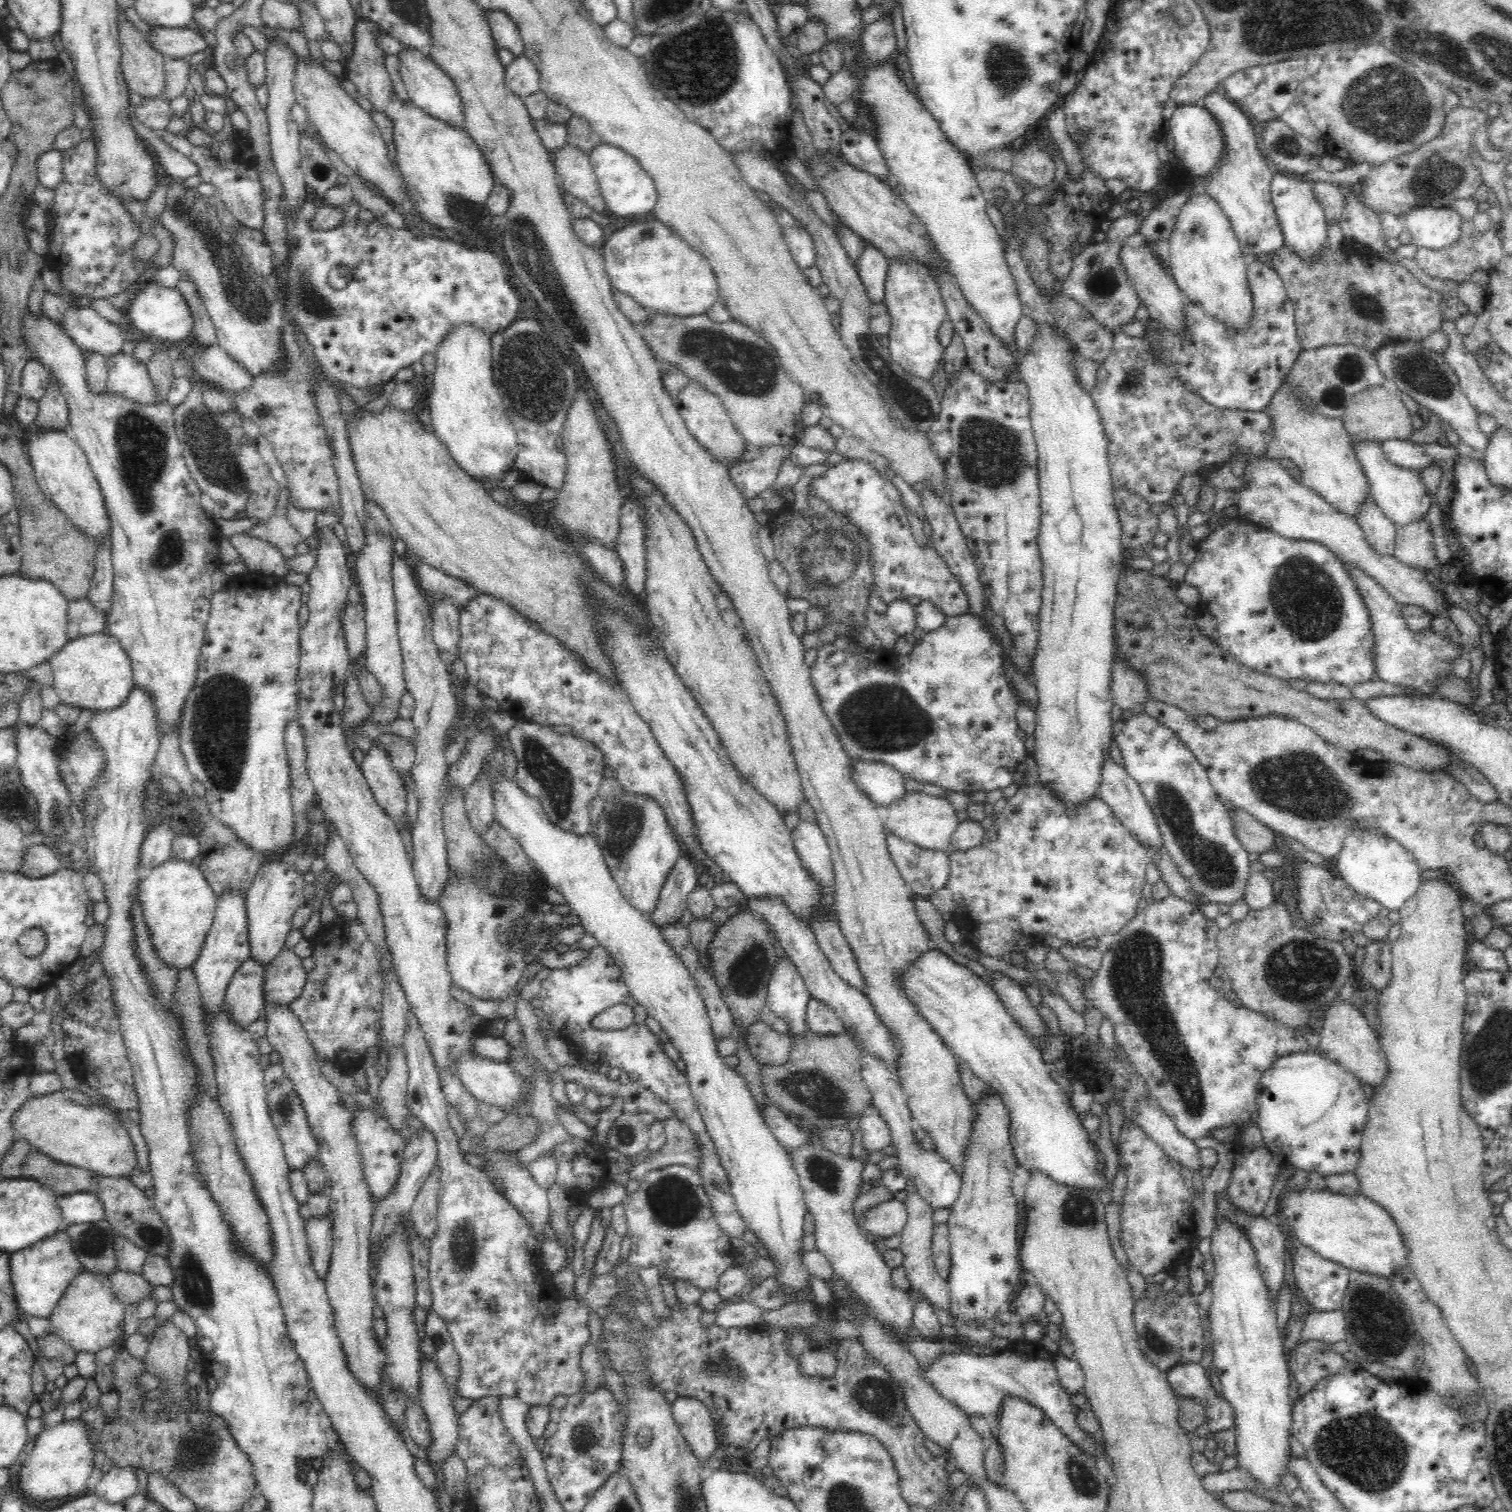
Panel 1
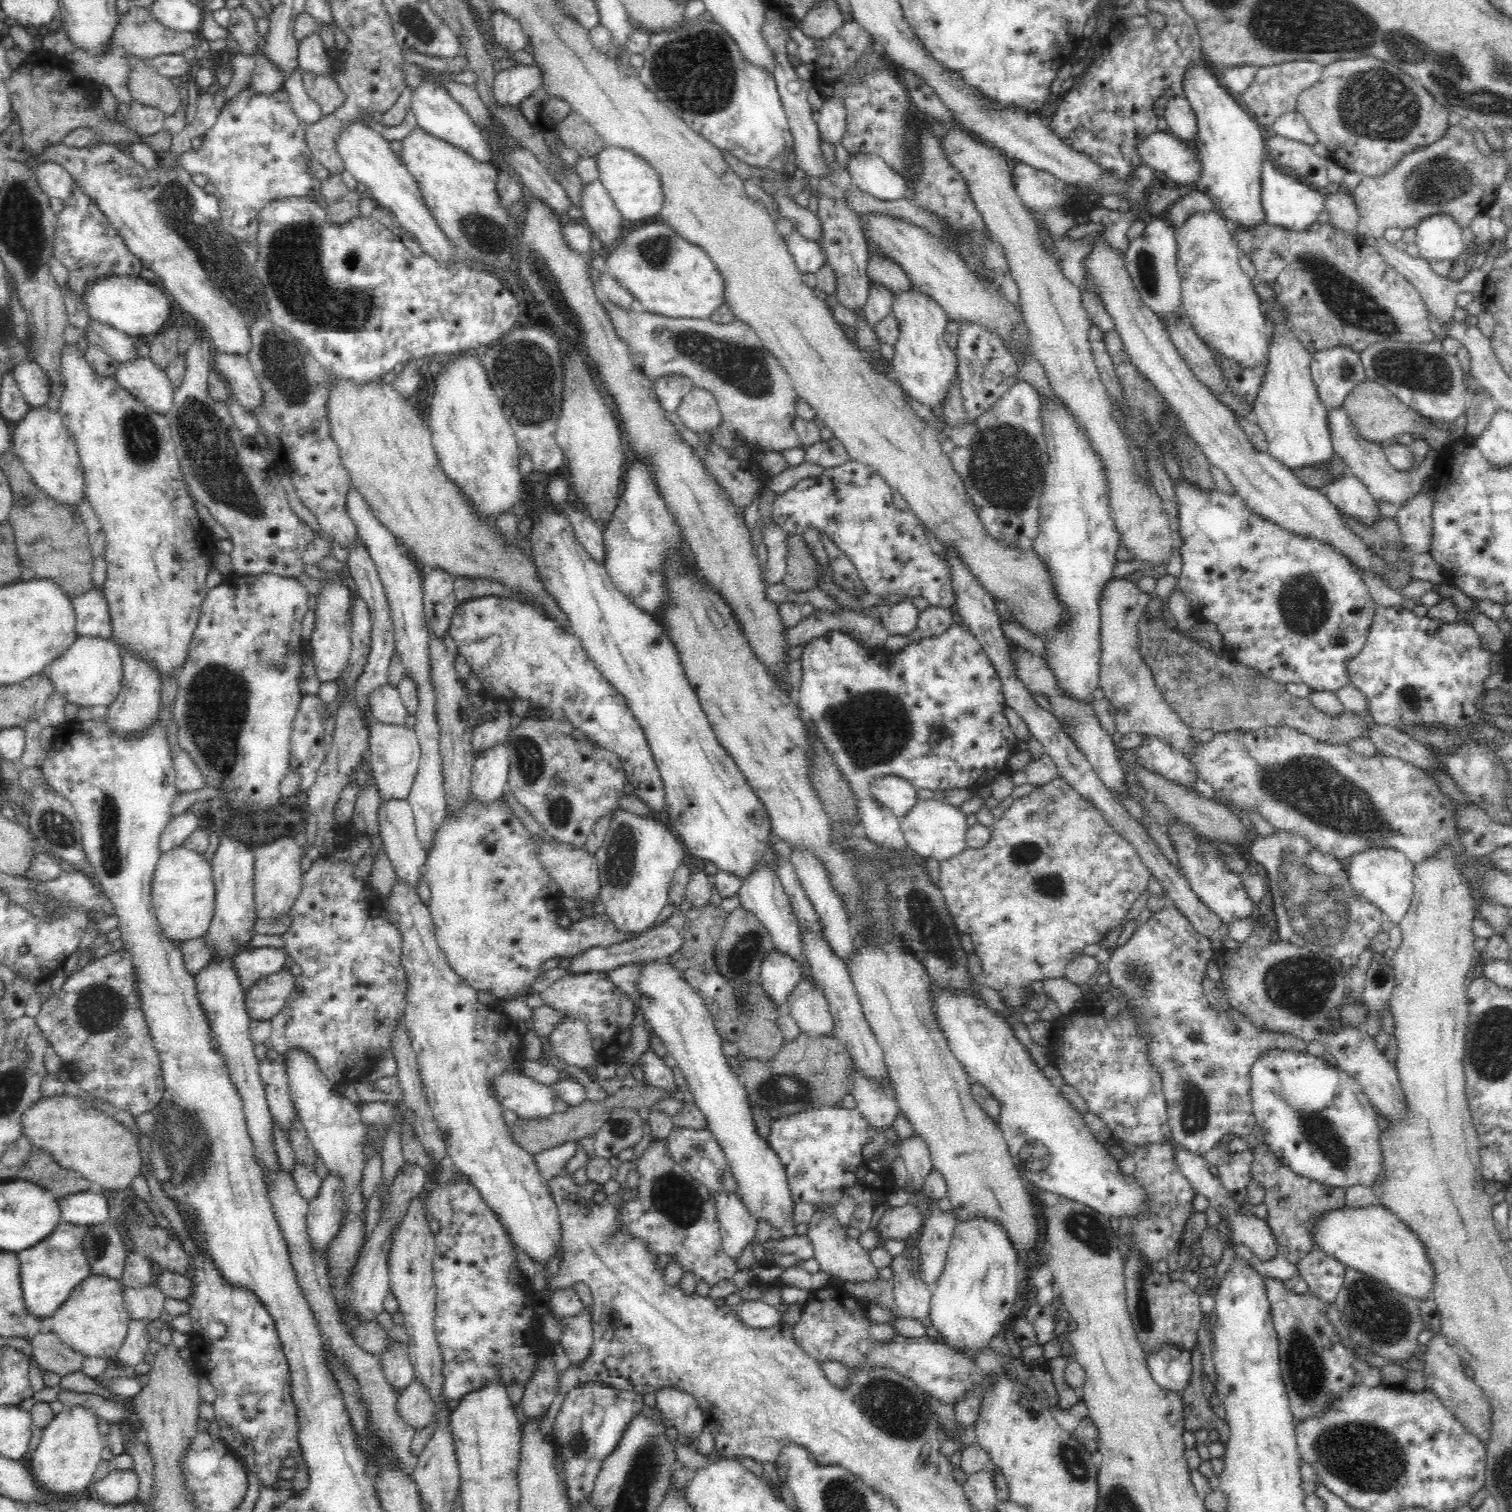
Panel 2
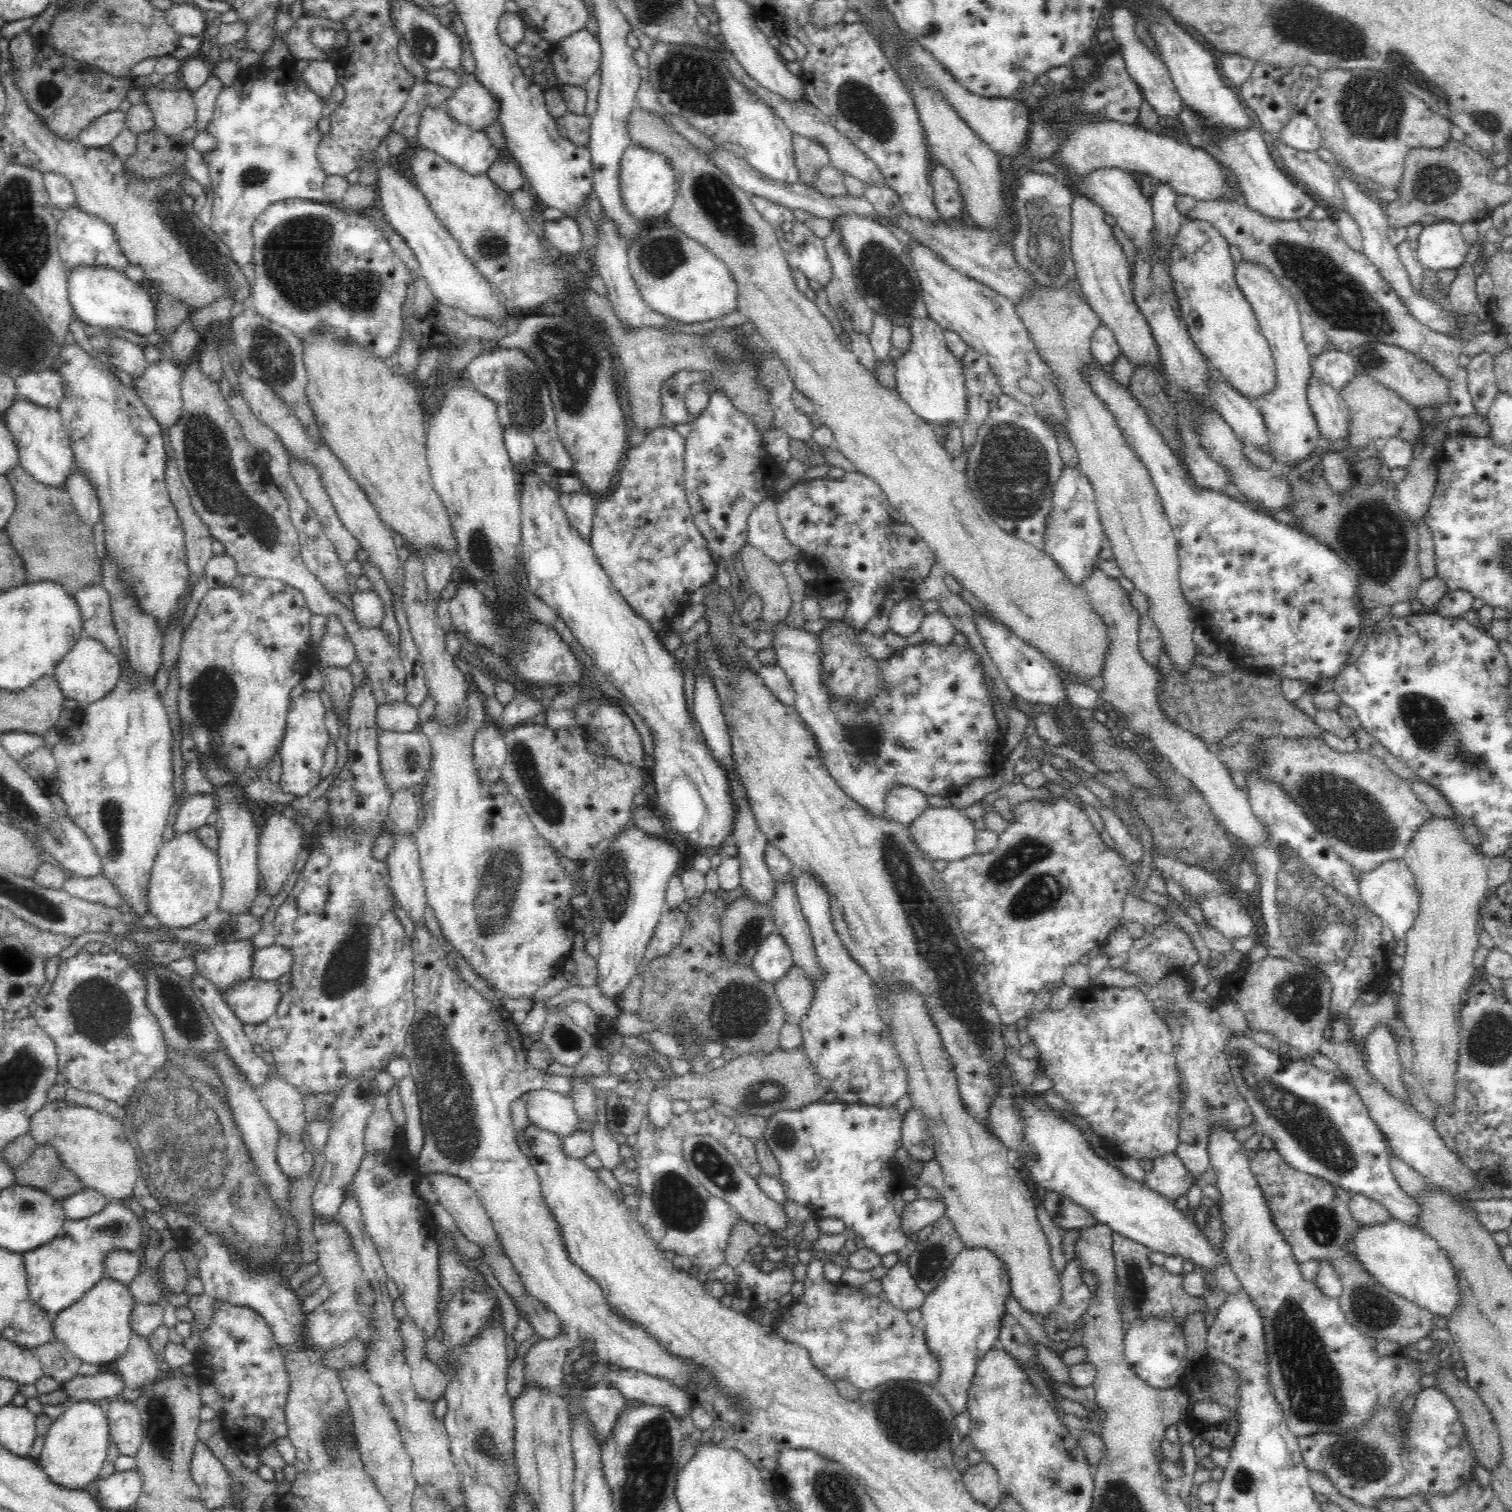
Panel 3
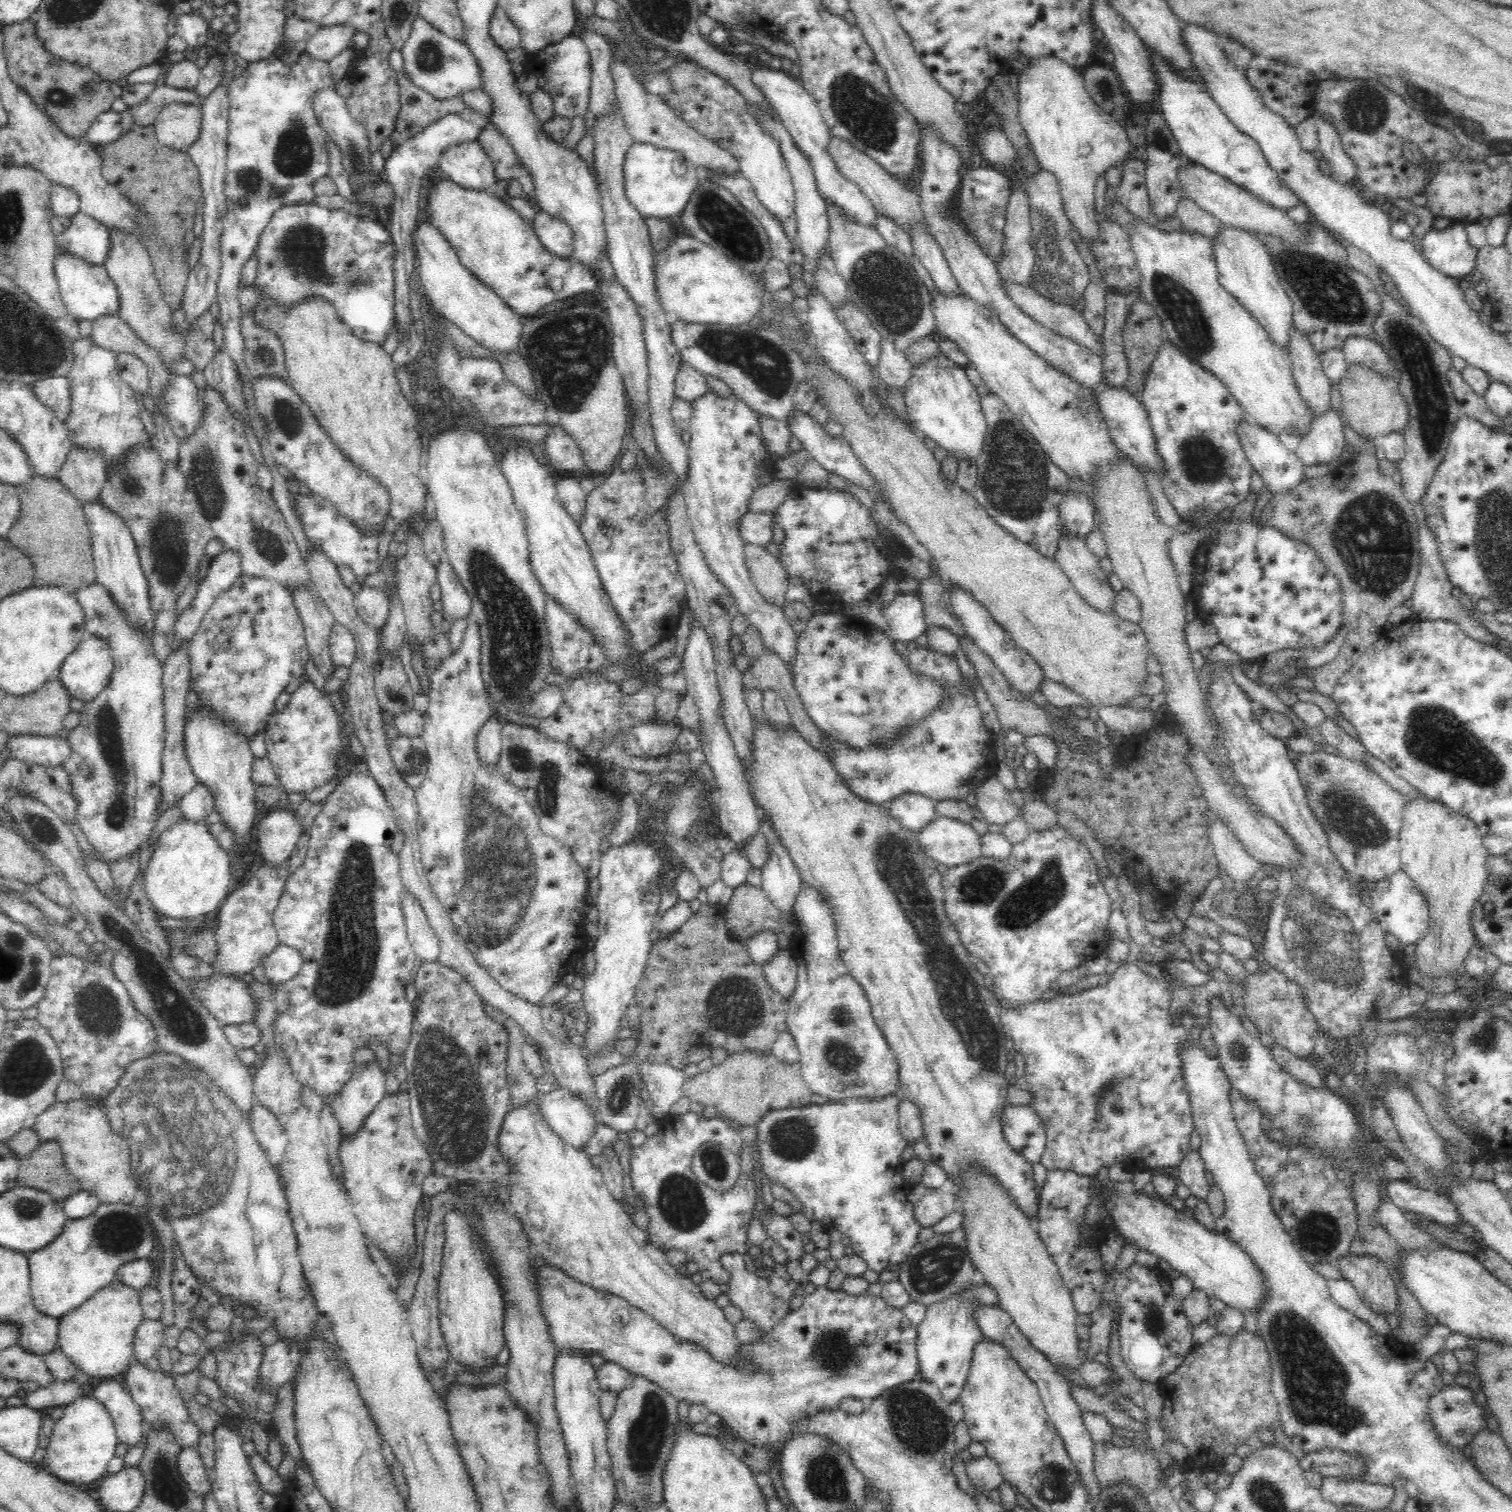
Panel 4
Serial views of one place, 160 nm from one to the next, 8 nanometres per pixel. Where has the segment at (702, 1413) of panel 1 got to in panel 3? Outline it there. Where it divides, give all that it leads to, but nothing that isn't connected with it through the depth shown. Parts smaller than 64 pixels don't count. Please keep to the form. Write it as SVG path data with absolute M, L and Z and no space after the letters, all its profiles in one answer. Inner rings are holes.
M595 1363L588 1368L587 1377L590 1382L606 1381L612 1383L628 1402L651 1402L665 1406L677 1417L691 1416L692 1399L678 1387L672 1387L666 1379L648 1375L634 1369L613 1368L613 1365Z

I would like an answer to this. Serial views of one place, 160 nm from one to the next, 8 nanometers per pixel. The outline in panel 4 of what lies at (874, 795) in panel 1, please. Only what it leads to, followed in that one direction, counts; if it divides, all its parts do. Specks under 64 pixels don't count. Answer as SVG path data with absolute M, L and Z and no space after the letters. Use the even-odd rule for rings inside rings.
M906 794L892 800L888 805L890 815L908 830L919 833L930 824L936 812L936 802L918 794Z

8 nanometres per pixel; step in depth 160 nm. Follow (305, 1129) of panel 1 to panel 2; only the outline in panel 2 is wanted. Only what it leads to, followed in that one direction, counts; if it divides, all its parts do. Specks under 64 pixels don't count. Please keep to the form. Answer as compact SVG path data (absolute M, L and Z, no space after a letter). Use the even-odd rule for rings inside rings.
M264 1057L258 1059L258 1073L271 1116L285 1132L298 1113L292 1102L285 1063Z

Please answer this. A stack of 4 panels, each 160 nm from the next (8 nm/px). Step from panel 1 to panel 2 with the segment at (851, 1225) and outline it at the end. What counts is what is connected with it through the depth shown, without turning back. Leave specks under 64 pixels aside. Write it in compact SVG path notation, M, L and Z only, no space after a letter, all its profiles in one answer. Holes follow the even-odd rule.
M831 1208L823 1210L826 1213L826 1220L818 1226L808 1229L806 1234L813 1245L815 1259L819 1263L820 1271L824 1271L832 1277L842 1279L842 1282L864 1283L878 1279L877 1266L872 1264L868 1257L868 1251L860 1246L857 1239L849 1238L844 1227L831 1216Z

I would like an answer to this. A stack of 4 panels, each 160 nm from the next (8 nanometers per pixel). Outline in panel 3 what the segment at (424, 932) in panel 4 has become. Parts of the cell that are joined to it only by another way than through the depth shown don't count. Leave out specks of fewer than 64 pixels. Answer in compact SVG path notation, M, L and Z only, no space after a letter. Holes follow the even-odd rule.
M396 832L396 844L385 858L386 865L390 872L390 887L393 890L395 900L400 908L404 910L408 918L416 927L426 927L424 914L427 904L425 885L422 879L420 861L418 858L418 847L416 846L415 835L400 835Z

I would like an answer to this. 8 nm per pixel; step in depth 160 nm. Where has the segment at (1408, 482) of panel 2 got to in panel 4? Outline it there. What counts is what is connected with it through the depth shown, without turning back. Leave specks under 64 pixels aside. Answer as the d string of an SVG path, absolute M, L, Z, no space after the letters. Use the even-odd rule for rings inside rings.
M1291 325L1285 349L1294 380L1313 416L1330 410L1330 384L1321 365L1319 352L1309 343L1306 335Z

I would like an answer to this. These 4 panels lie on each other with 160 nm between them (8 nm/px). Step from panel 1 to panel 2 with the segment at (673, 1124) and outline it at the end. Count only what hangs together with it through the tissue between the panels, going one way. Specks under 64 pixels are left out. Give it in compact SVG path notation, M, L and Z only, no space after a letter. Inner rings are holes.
M674 1128L668 1135L667 1149L671 1157L681 1164L692 1177L704 1184L710 1194L724 1192L739 1198L737 1180L730 1170L720 1143L710 1129Z

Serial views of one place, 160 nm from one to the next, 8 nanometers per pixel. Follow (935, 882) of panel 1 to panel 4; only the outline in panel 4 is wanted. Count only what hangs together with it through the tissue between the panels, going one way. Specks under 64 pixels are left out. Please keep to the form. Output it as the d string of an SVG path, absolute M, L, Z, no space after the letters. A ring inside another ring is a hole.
M707 393L690 404L689 467L681 492L697 545L710 570L734 597L738 612L748 619L749 626L760 631L763 647L778 654L788 664L796 656L797 635L786 620L783 608L765 602L751 581L738 525L738 520L747 513L750 494L772 481L767 475L772 468L766 468L764 464L770 452L761 435L758 415L737 397L729 400ZM918 646L906 659L914 672L931 676L946 692L951 692L947 699L890 748L868 746L866 750L855 750L826 738L834 749L832 765L854 795L873 804L888 805L908 793L926 796L936 803L965 801L978 783L997 773L997 740L984 726L974 693L968 689L955 655L942 655L929 646Z

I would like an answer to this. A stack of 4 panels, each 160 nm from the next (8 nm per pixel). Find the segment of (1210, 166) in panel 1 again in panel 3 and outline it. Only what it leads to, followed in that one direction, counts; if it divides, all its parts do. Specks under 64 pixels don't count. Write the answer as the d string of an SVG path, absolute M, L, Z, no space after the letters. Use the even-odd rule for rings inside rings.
M1122 6L1112 10L1109 17L1110 22L1108 22L1114 42L1118 45L1119 53L1122 55L1126 72L1130 75L1130 79L1140 87L1144 102L1148 103L1160 118L1163 116L1176 116L1182 108L1181 96L1178 94L1164 62L1138 38L1135 19L1132 11L1128 7Z

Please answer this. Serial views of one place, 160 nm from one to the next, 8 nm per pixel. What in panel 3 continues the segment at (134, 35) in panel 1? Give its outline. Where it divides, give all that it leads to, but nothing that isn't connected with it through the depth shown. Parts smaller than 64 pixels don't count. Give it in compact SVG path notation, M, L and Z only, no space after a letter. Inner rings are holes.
M178 87L177 91L147 88L143 98L155 116L155 127L170 138L195 128L197 108L192 92Z

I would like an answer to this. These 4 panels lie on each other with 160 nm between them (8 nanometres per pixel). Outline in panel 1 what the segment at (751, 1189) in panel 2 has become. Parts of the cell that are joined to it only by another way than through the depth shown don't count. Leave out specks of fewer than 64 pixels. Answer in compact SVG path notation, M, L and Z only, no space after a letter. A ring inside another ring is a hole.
M505 768L498 774L494 789L495 818L518 841L529 860L543 873L543 880L554 899L566 902L573 914L579 916L585 932L594 936L600 947L604 947L619 966L622 978L636 1002L643 1006L648 1016L659 1022L661 1030L669 1038L669 1044L684 1063L686 1079L690 1085L690 1093L696 1099L698 1110L702 1115L708 1135L714 1143L716 1153L731 1182L731 1191L735 1205L742 1216L746 1227L753 1232L764 1248L772 1255L773 1261L779 1266L780 1272L775 1278L788 1291L788 1297L811 1288L809 1273L805 1270L800 1259L802 1252L802 1237L806 1203L803 1197L799 1176L793 1165L791 1155L778 1143L772 1131L766 1125L761 1110L754 1102L746 1081L737 1070L730 1067L724 1057L718 1053L711 1020L706 1011L706 1003L698 992L691 974L682 959L662 939L658 926L650 919L642 917L640 911L634 909L620 895L620 889L614 882L610 870L604 861L603 852L597 843L597 838L590 832L582 836L566 832L558 825L550 822L542 809L539 799L527 796L516 782L506 778Z

